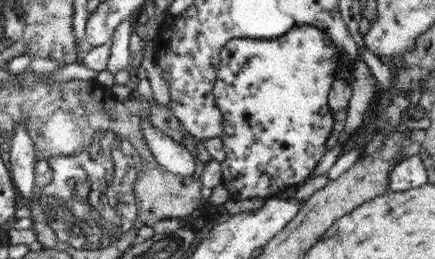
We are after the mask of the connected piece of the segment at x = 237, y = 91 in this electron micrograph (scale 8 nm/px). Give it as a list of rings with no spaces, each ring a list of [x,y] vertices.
[[[303,24],[302,27],[293,27],[279,38],[232,38],[223,46],[219,54],[219,67],[216,75],[217,79],[214,82],[213,95],[219,110],[223,112],[224,123],[226,124],[222,137],[226,157],[220,165],[224,171],[222,184],[229,190],[231,199],[241,201],[249,200],[250,198],[263,198],[265,200],[276,198],[277,195],[288,187],[293,187],[295,184],[303,182],[309,176],[309,172],[317,166],[317,162],[326,153],[325,145],[333,128],[334,116],[328,104],[328,95],[333,82],[336,80],[337,68],[340,66],[341,54],[343,53],[343,50],[331,40],[331,37],[326,32],[310,24]]]

